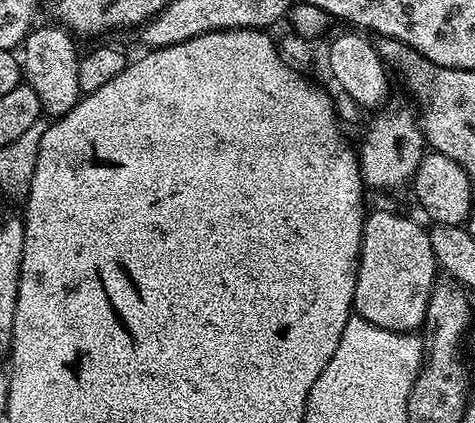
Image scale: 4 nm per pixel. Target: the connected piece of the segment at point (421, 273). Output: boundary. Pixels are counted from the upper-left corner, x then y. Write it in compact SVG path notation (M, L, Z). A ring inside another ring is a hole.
M369 211L364 218L364 237L360 243L360 264L356 267L356 285L354 286L354 298L352 307L355 315L364 319L365 324L378 326L380 330L390 330L391 332L411 332L415 333L421 327L426 318L426 310L430 302L432 288L438 279L438 265L434 252L431 250L430 238L428 237L429 229L422 226L416 220L411 220L408 216L399 216L396 212L372 212Z

